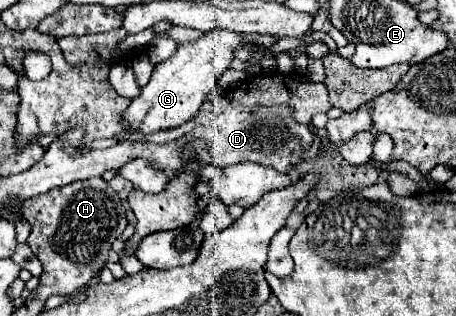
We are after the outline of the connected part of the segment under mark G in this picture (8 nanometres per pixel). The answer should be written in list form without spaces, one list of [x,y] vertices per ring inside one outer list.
[[[213,30],[203,34],[193,44],[177,46],[175,54],[161,64],[155,66],[153,76],[141,94],[131,102],[125,112],[125,120],[137,134],[153,134],[159,130],[167,130],[179,126],[195,116],[199,106],[203,104],[209,90],[217,84],[221,74],[229,68],[231,60],[235,58],[235,50],[241,48],[241,34]]]

